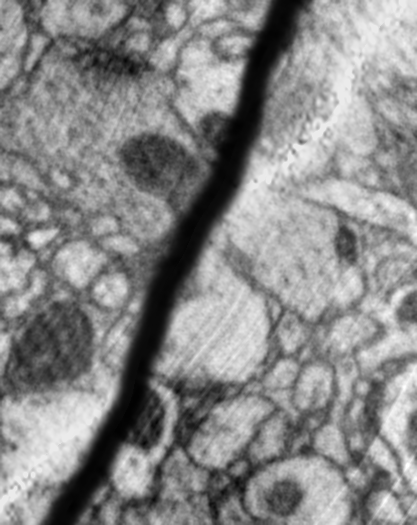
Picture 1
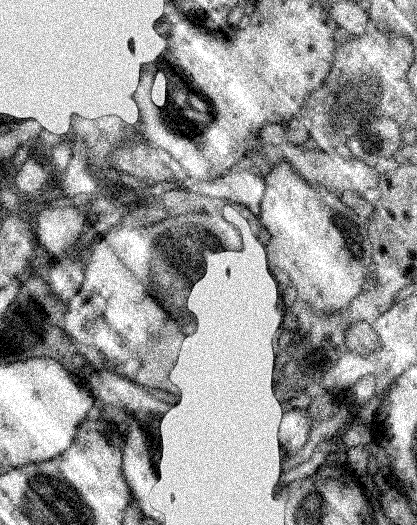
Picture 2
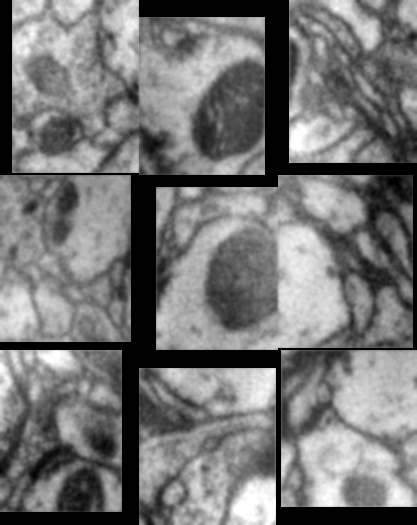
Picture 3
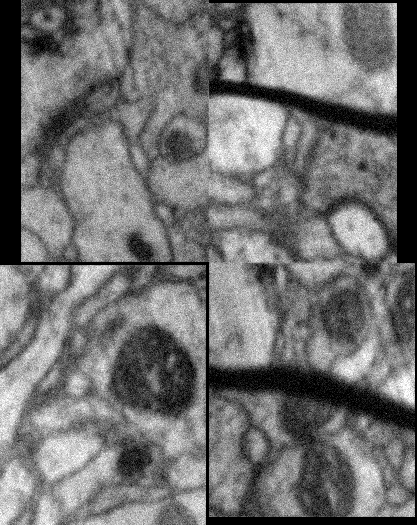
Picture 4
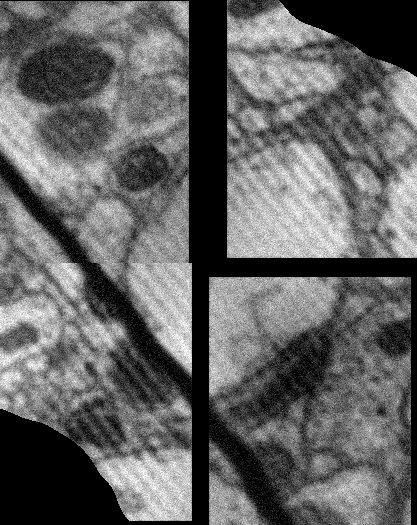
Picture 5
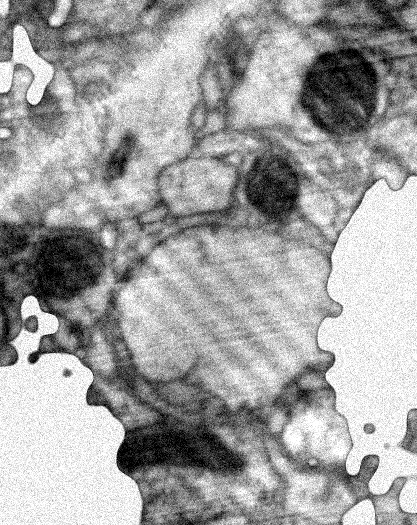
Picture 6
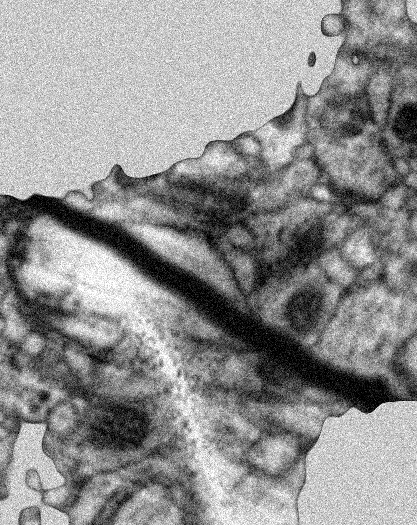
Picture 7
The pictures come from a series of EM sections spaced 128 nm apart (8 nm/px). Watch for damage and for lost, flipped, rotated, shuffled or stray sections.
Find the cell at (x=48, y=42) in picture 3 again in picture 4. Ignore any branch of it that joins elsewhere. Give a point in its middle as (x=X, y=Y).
(x=189, y=67)

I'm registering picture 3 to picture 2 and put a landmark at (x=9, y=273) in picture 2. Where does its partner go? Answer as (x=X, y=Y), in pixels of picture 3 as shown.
(x=403, y=270)

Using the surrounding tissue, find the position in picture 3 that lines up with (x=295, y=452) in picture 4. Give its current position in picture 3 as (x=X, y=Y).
(x=107, y=472)

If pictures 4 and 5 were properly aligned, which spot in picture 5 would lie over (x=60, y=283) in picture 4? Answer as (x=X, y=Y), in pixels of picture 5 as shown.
(x=50, y=8)

